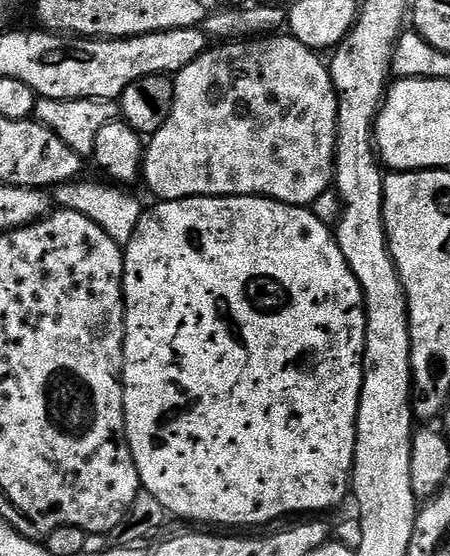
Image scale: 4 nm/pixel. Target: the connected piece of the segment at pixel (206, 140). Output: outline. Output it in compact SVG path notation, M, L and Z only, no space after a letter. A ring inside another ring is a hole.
M267 35L262 39L216 44L197 59L193 59L189 67L174 74L175 98L171 114L156 133L150 134L141 168L142 184L147 184L156 193L159 201L180 201L186 197L272 197L274 201L286 205L311 207L323 192L332 188L335 172L335 120L339 100L333 87L331 70L328 62L319 58L322 56L316 50L305 47L295 37L281 36L283 35Z

